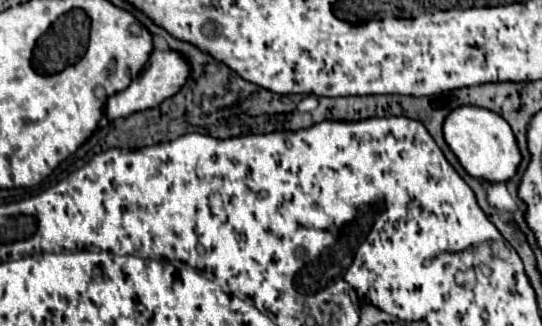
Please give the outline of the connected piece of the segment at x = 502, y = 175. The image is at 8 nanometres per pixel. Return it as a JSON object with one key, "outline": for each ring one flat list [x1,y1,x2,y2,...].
{"outline":[[470,105,454,109,444,121,444,139,466,169,466,173,480,181,506,183,518,171,522,153,510,125,488,109,476,109]]}

